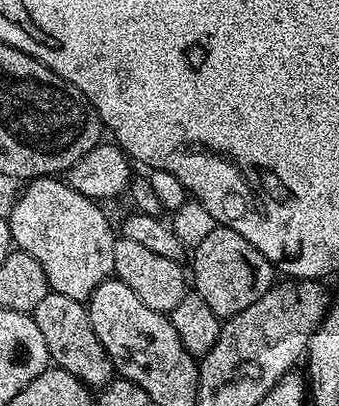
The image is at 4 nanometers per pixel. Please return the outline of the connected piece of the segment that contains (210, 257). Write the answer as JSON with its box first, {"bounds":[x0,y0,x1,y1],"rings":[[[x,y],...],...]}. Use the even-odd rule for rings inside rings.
{"bounds":[192,224,276,319],"rings":[[[215,224],[214,229],[201,243],[193,246],[194,273],[192,269],[192,289],[220,319],[225,319],[252,307],[260,295],[264,295],[276,284],[276,270],[271,261],[244,235],[232,231],[226,225]]]}

